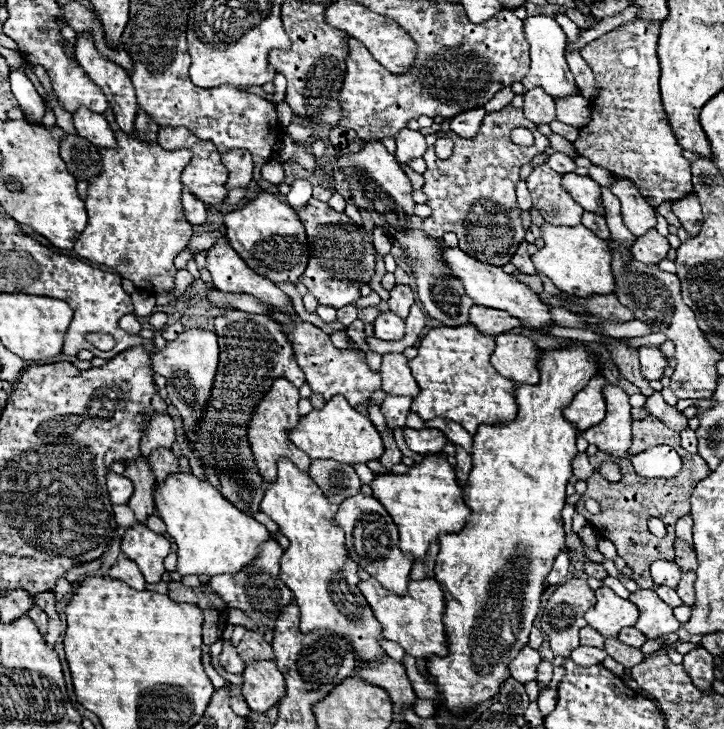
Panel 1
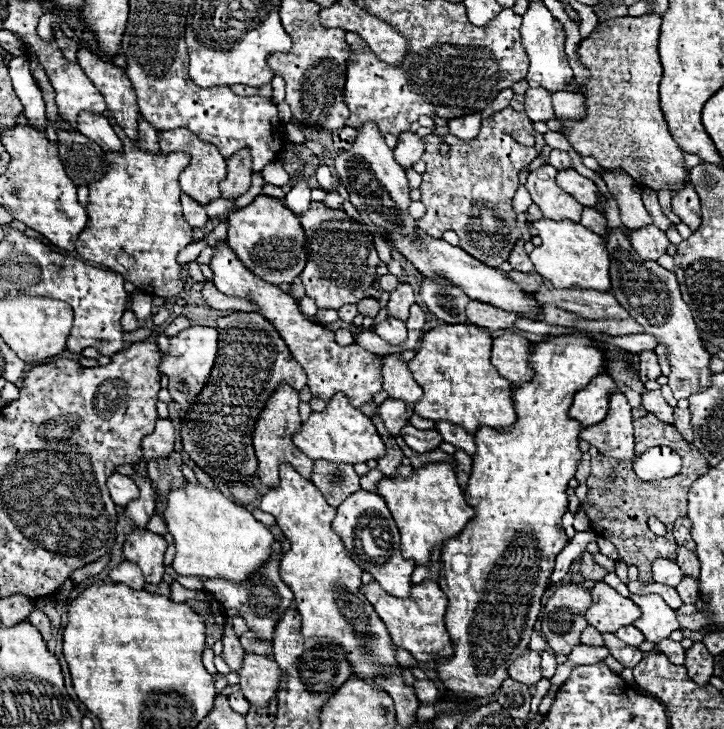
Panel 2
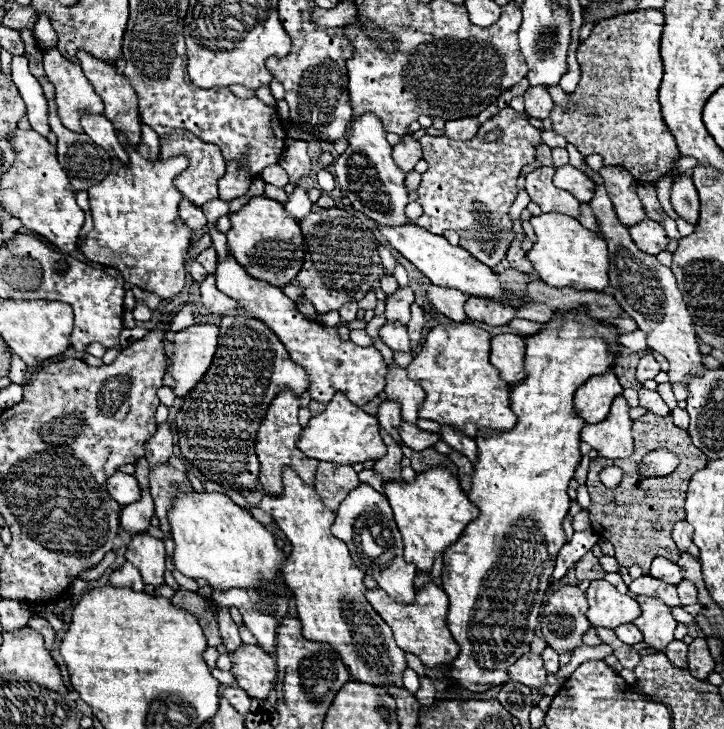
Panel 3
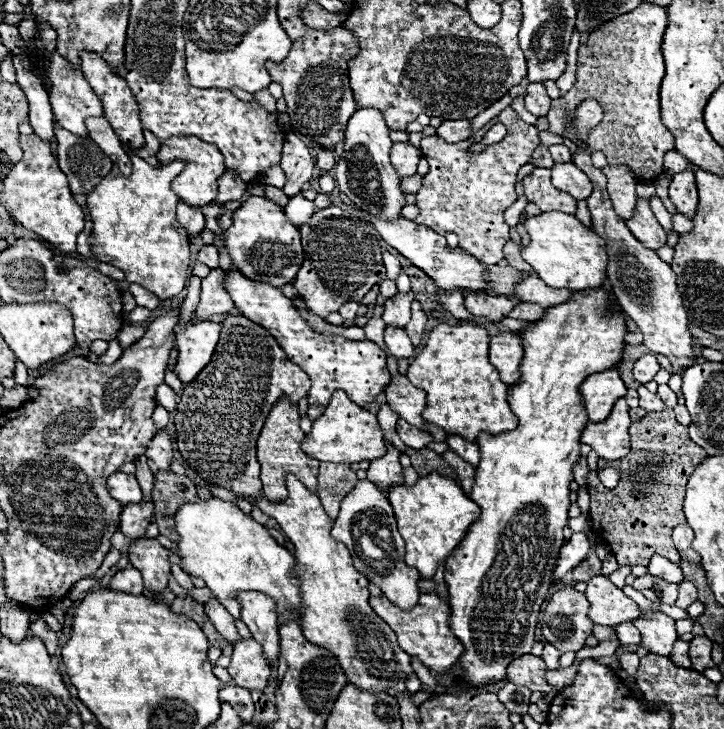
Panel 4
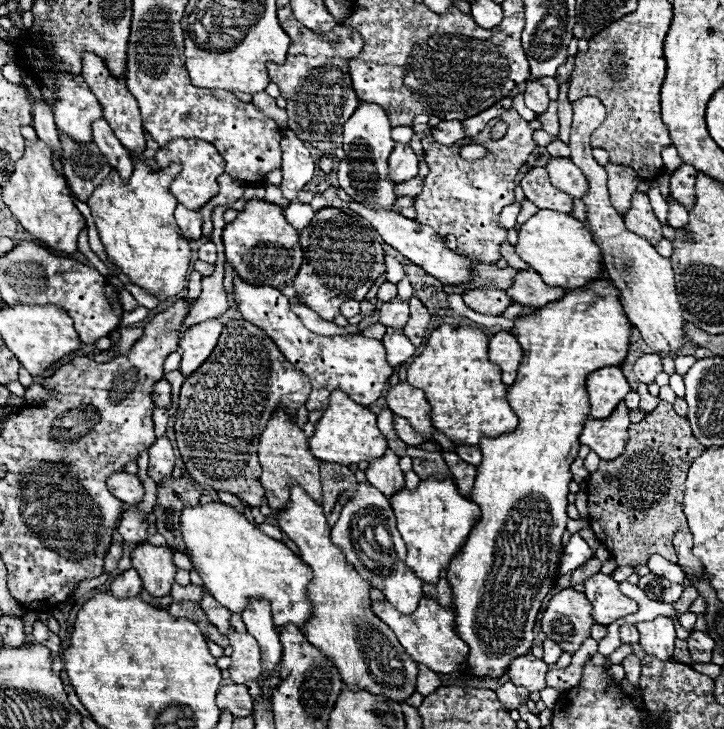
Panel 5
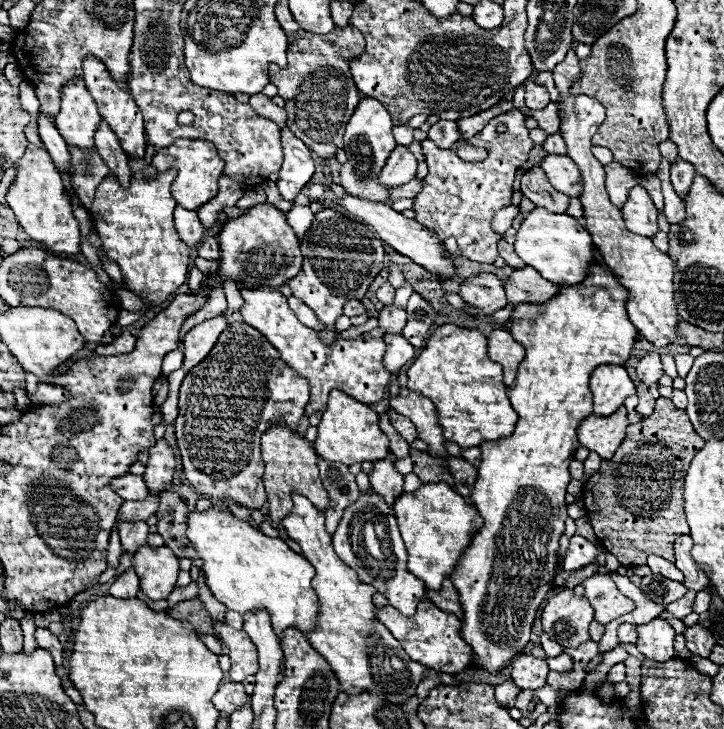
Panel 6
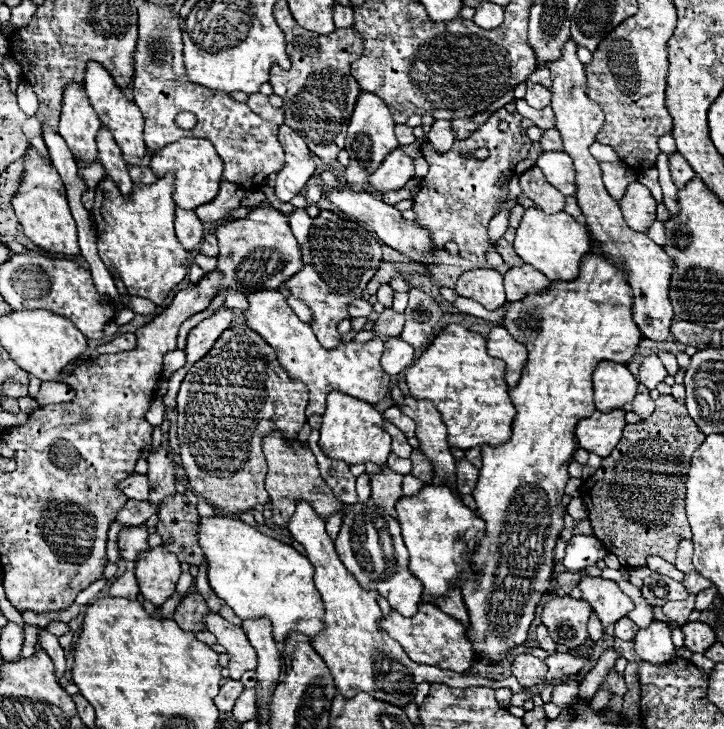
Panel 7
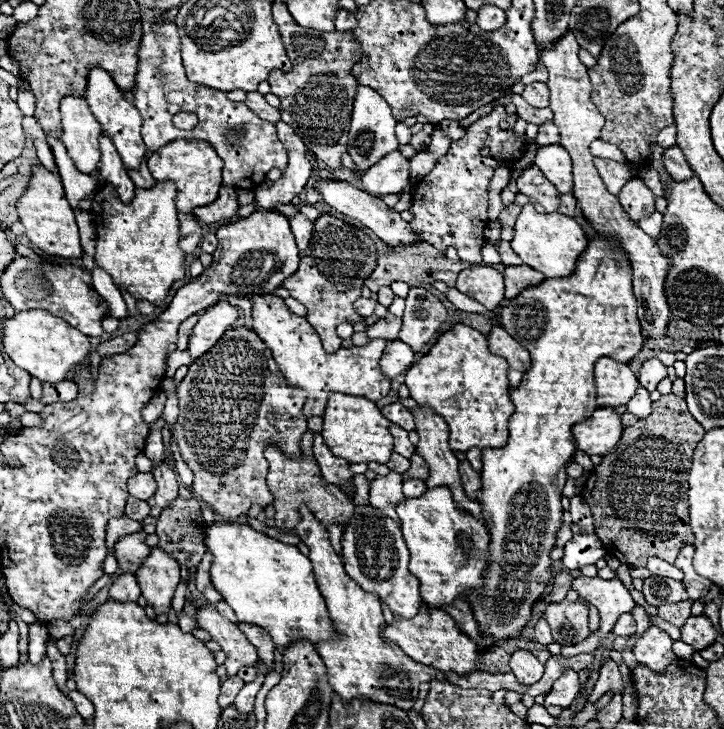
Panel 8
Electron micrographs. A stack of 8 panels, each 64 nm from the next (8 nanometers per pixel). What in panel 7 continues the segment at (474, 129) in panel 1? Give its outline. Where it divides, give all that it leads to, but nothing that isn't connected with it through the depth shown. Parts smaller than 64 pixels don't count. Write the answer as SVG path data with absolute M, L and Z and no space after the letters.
M436 120L432 124L432 130L428 134L428 140L430 144L436 148L436 152L446 152L452 148L454 144L454 134L450 130L450 121L448 120Z

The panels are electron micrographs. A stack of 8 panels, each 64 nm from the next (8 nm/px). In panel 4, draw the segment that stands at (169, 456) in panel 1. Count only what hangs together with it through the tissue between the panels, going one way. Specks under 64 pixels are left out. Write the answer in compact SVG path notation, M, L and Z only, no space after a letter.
M158 472L154 480L154 490L152 490L152 500L154 500L154 518L160 528L160 534L170 538L174 544L178 544L178 534L176 534L176 510L186 504L186 502L196 502L196 486L188 476L174 474L174 472Z

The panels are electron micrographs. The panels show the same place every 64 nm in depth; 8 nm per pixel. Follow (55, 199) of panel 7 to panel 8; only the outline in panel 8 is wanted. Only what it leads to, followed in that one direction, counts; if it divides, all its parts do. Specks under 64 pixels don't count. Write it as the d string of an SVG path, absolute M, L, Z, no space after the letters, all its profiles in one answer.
M36 166L34 174L32 174L32 186L28 186L28 190L18 200L18 214L20 214L20 222L26 228L28 240L32 244L36 244L40 250L44 250L46 254L62 256L62 258L80 258L82 256L76 218L64 196L62 180L58 174L48 172L44 166Z

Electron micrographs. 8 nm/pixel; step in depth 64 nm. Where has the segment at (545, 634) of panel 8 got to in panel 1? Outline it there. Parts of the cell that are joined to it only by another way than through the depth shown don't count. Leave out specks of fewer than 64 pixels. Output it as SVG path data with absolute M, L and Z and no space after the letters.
M542 660L540 666L538 666L538 684L544 684L548 686L550 680L552 680L552 662L550 660Z

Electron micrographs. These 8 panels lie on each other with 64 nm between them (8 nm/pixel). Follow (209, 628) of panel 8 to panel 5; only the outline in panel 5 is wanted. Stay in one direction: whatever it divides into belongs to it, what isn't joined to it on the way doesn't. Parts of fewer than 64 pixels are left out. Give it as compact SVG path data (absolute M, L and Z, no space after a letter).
M230 630L226 634L232 646L232 664L228 668L234 684L246 684L248 680L258 680L262 674L260 666L260 646L250 634L238 634Z

